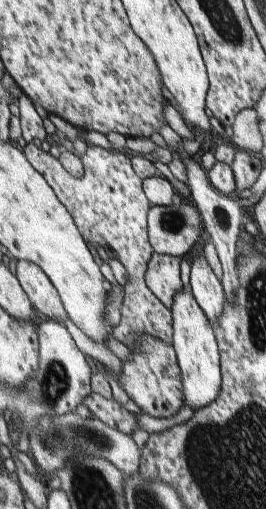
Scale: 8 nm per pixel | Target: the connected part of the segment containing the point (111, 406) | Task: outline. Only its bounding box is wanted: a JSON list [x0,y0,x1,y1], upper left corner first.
[81,392,141,435]

